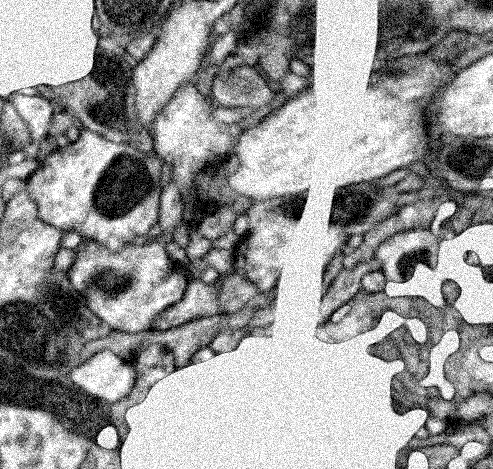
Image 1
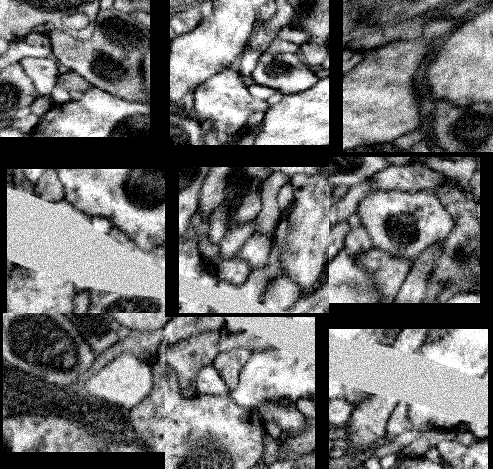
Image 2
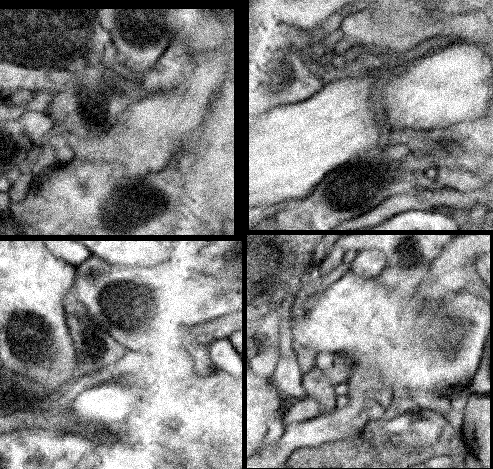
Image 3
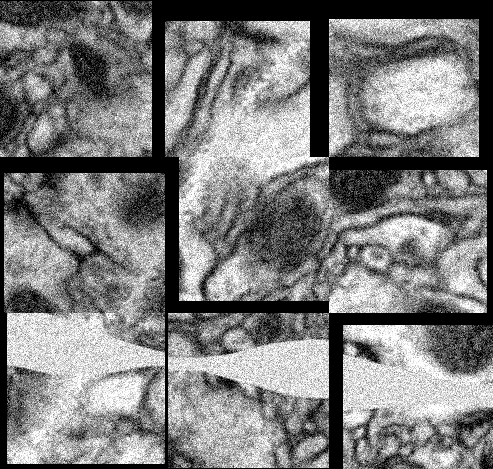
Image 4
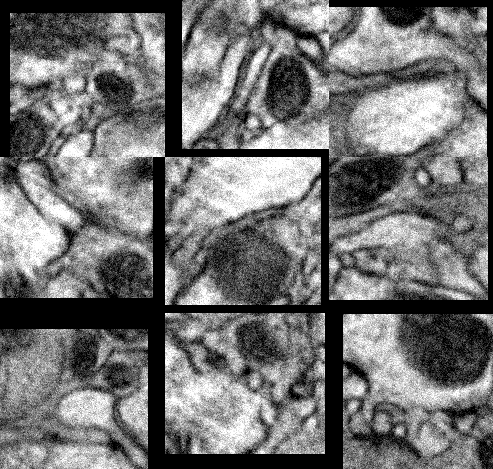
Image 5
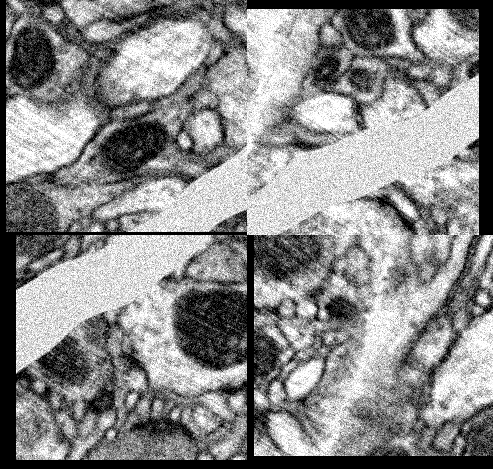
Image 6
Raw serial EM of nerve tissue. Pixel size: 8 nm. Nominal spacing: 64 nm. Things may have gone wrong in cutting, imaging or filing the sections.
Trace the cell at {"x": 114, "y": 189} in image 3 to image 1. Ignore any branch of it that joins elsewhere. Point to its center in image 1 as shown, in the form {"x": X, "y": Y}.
{"x": 109, "y": 193}

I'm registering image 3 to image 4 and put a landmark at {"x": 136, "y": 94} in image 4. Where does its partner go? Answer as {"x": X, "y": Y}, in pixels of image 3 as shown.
{"x": 139, "y": 120}

